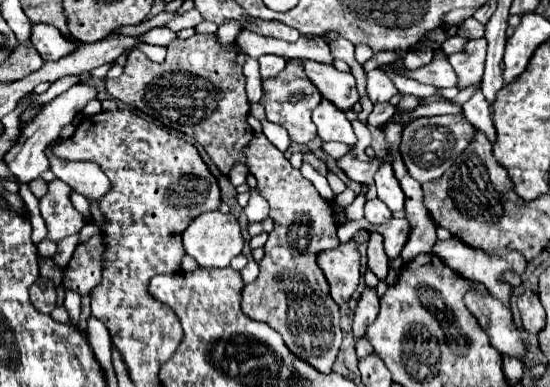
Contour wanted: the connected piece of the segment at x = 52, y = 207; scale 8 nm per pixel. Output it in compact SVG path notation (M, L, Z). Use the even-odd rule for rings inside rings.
M59 179L49 181L49 193L39 201L41 217L47 225L47 239L59 243L61 239L75 235L83 227L83 215L69 201L71 187Z

